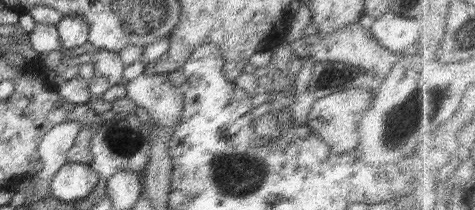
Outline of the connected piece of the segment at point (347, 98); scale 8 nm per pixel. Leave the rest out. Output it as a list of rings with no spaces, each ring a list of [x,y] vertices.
[[[358,87],[322,96],[322,98],[318,98],[313,103],[306,123],[312,131],[328,143],[332,153],[344,154],[354,151],[358,145],[357,131],[359,130],[358,124],[360,123],[360,118],[370,108],[374,95],[370,90]]]

